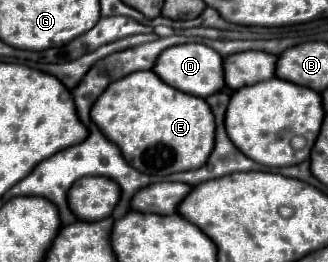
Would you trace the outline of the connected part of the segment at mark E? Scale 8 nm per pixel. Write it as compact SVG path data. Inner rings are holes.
M134 72L122 80L114 80L114 84L108 84L106 92L102 92L92 104L90 118L100 132L120 148L120 154L132 168L150 176L168 176L174 172L200 168L206 164L214 148L214 116L206 100L192 94L182 94L162 82L154 72Z

